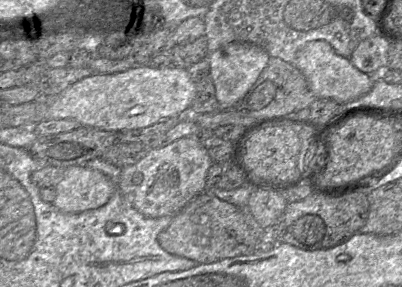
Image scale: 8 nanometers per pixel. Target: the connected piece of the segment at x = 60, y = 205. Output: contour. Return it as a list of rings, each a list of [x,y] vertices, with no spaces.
[[[72,166],[63,171],[61,180],[54,188],[56,197],[53,205],[61,212],[75,214],[105,205],[116,189],[116,183],[98,170]]]

